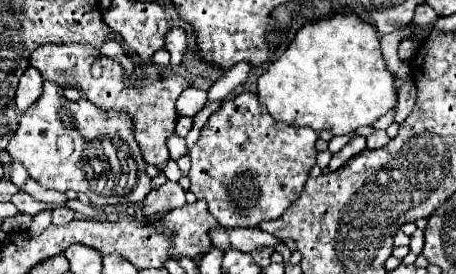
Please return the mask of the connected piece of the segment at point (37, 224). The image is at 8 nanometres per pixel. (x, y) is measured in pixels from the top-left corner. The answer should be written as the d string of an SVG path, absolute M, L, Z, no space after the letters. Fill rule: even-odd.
M41 210L39 214L33 216L28 232L33 232L33 234L39 235L39 232L43 232L49 224L51 224L51 210Z

